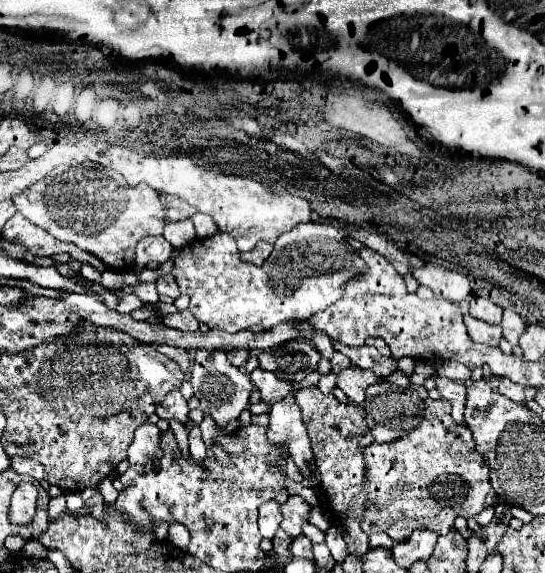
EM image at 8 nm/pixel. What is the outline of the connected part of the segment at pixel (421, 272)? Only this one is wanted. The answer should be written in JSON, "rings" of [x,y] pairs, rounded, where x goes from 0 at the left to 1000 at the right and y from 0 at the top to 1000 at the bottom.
{"rings":[[[783,455],[776,469],[765,469],[761,483],[769,487],[772,497],[783,497],[787,504],[794,504],[802,518],[824,522],[831,529],[846,529],[868,511],[864,494],[850,476],[828,473],[794,455]]]}

